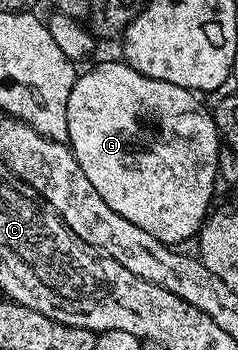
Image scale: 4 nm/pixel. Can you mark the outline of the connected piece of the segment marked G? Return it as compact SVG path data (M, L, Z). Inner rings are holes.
M124 60L101 61L94 69L89 69L80 74L77 82L71 87L71 95L67 99L67 142L69 148L73 150L74 157L83 167L84 174L87 175L92 186L99 191L100 198L123 216L130 223L143 228L148 234L159 239L163 244L170 247L177 247L180 241L196 238L200 234L201 226L204 225L206 217L211 211L209 203L213 199L213 184L218 184L217 174L217 151L219 148L219 138L217 128L213 122L212 112L208 108L201 106L202 98L191 89L184 89L175 83L163 83L159 79L144 77L139 71L135 71L130 65L125 64Z

